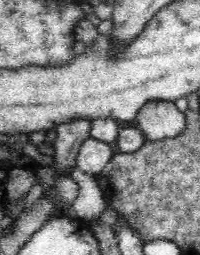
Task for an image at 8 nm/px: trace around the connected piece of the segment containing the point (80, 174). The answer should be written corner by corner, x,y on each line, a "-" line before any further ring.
76,166
71,169
69,176
77,181
79,185
78,197
72,205
74,213
84,221
99,218
106,209
108,202
100,184
98,184
98,180
96,180
96,175
86,173

